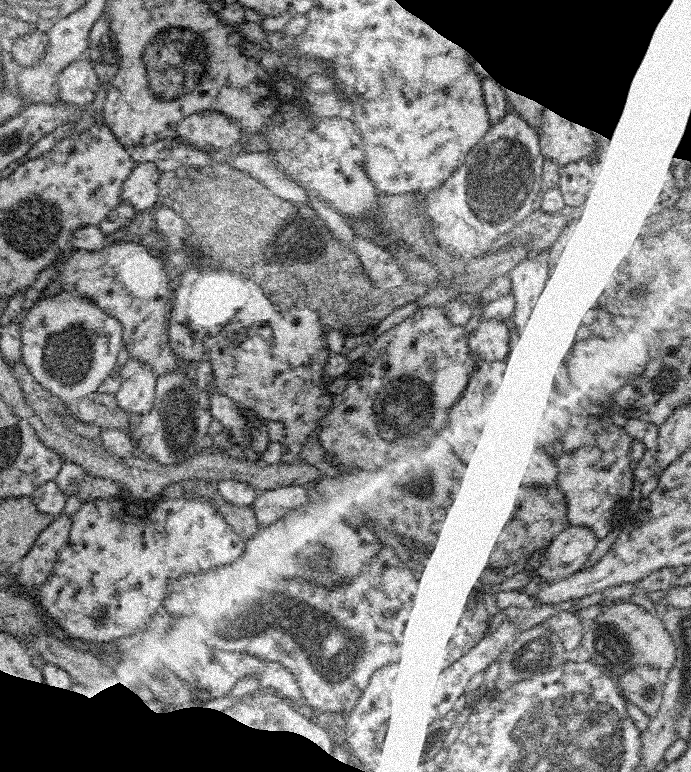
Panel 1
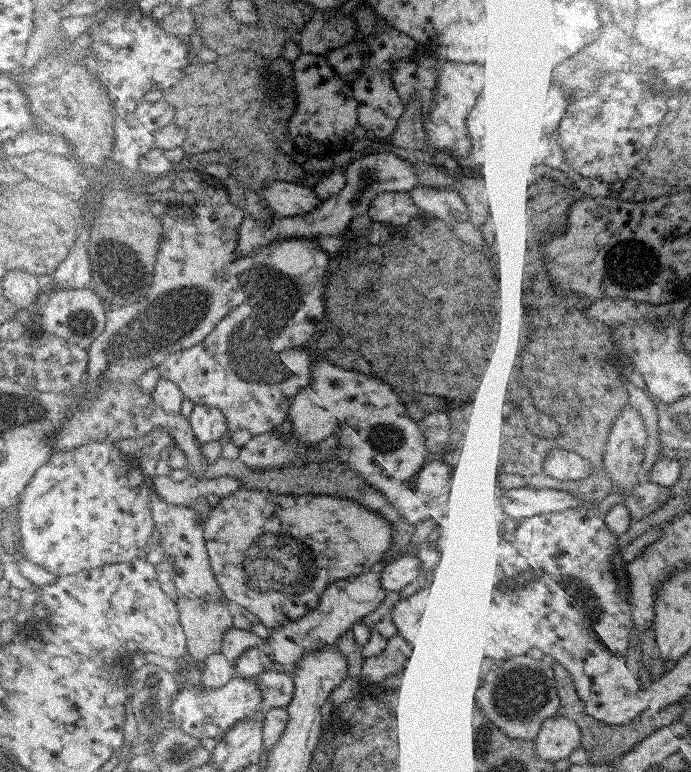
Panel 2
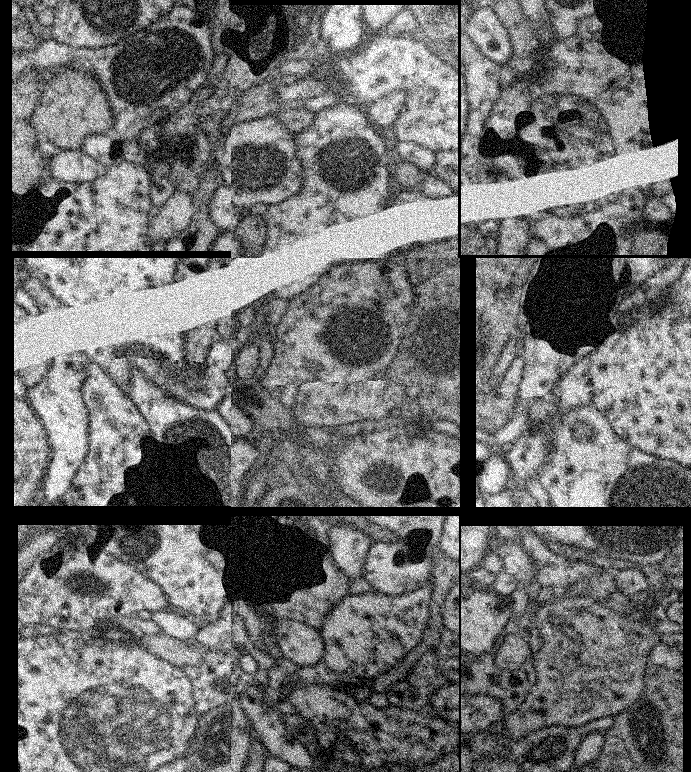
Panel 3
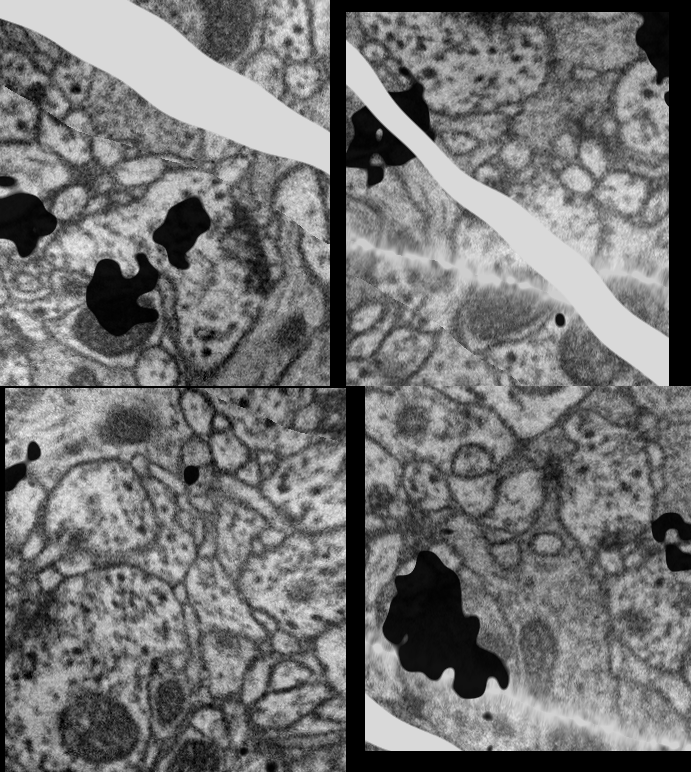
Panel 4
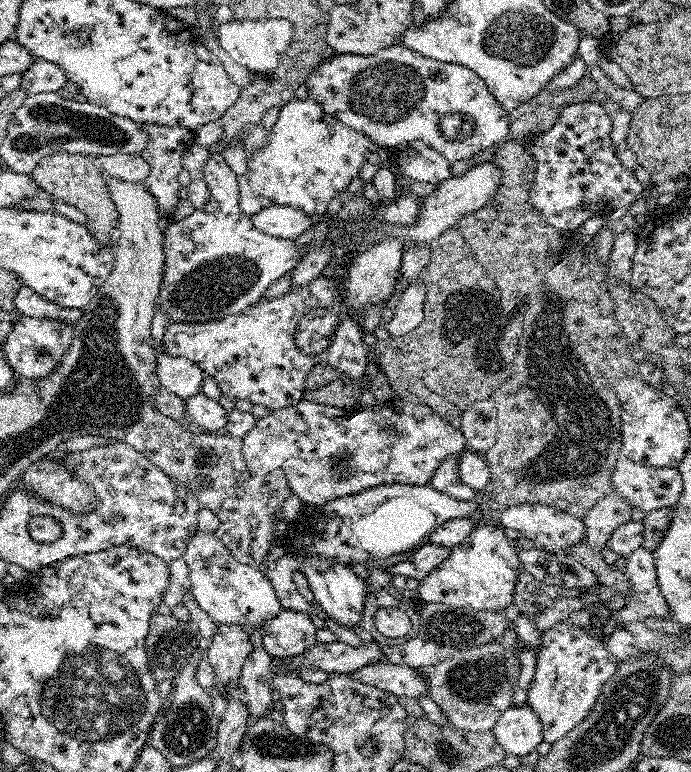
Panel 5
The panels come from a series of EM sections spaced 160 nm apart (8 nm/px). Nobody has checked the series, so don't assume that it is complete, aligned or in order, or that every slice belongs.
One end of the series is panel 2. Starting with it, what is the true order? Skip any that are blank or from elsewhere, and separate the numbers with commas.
2, 4, 5, 1, 3

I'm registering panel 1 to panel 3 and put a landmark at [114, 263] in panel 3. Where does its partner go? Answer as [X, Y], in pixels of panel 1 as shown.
[155, 543]

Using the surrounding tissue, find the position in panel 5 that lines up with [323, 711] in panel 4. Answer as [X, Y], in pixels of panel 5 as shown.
[320, 674]

